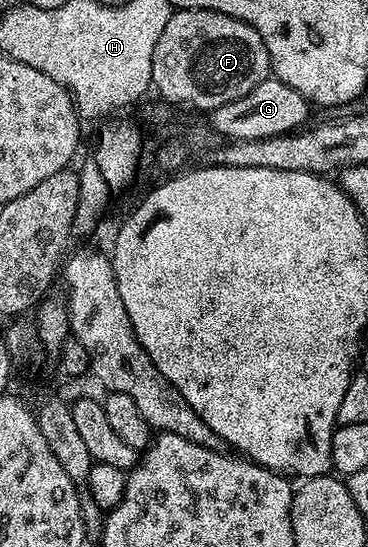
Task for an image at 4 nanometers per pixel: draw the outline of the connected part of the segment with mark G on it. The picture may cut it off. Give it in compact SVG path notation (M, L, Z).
M274 79L257 83L249 95L236 101L225 103L221 107L210 110L209 124L216 134L231 141L248 141L249 139L265 139L273 135L296 132L304 124L309 103L293 87Z

